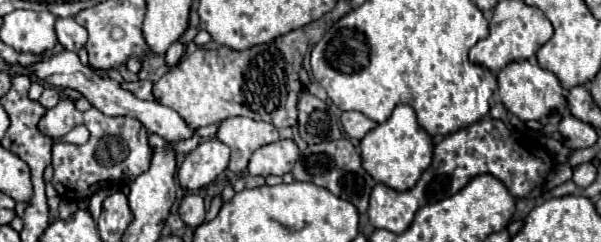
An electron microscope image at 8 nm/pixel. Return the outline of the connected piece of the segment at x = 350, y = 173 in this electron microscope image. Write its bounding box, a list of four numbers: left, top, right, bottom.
[292,139,376,213]

